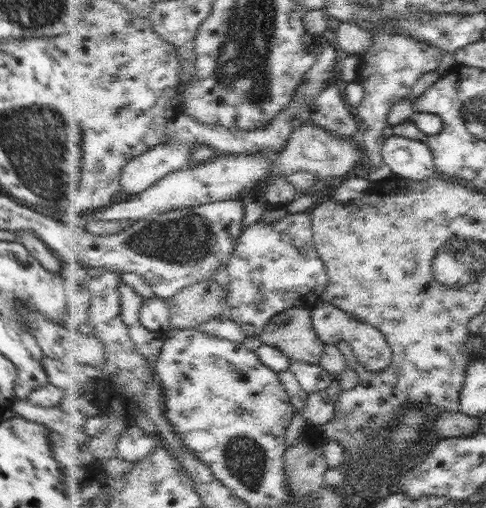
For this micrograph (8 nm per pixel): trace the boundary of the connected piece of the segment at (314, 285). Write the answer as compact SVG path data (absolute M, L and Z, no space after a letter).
M312 211L297 214L290 212L281 222L269 224L266 220L260 220L257 224L246 227L229 263L229 271L231 272L229 315L241 323L251 337L259 338L273 318L291 308L304 307L313 311L324 301L324 295L330 285L330 272L315 241Z

